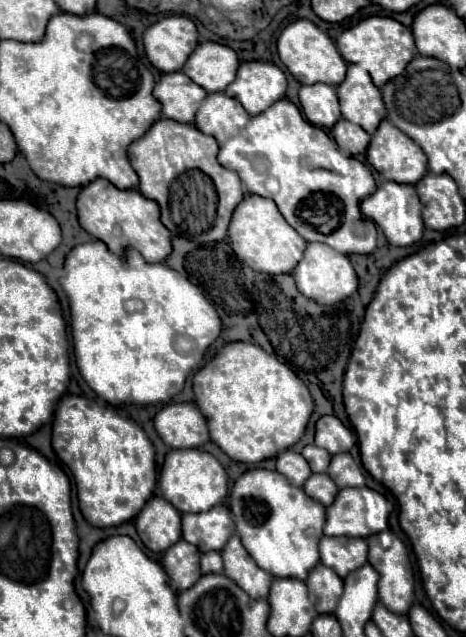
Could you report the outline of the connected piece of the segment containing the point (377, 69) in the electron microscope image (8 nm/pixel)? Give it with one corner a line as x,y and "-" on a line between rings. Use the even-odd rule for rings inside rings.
368,17
360,21
336,39
336,47
346,63
358,63
360,67
364,67
370,73
376,87
382,87
388,79
400,75
408,61
416,55
412,31
402,23
394,21
392,17

